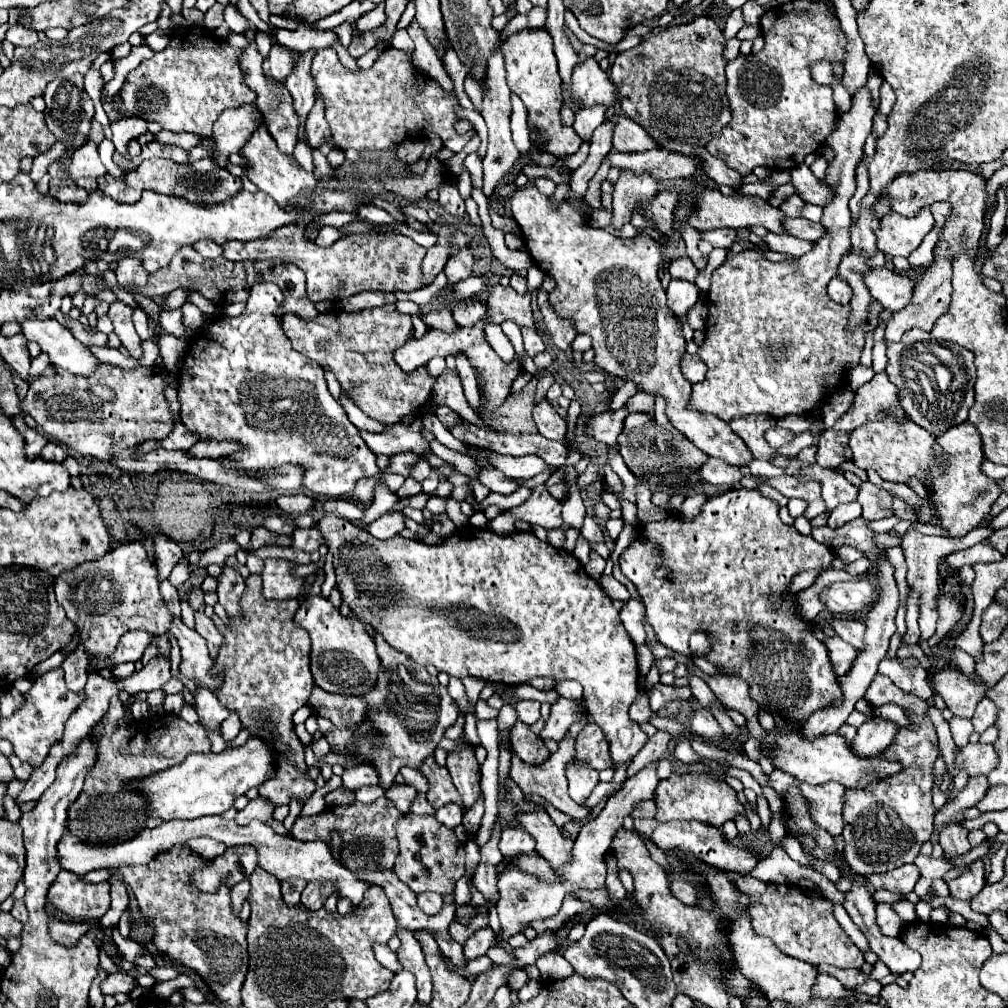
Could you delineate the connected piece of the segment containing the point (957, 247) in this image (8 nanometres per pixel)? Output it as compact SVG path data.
M921 169L917 173L901 173L887 189L885 195L891 199L891 209L901 213L901 215L917 215L917 211L923 205L931 205L935 201L951 201L953 203L953 213L947 217L947 223L939 235L939 239L949 241L951 251L955 257L957 251L961 251L961 247L965 247L969 251L969 257L977 255L977 247L979 247L979 237L983 231L983 217L985 211L989 207L989 199L987 199L987 189L985 189L985 181L983 177L979 177L977 173L971 171L927 171Z

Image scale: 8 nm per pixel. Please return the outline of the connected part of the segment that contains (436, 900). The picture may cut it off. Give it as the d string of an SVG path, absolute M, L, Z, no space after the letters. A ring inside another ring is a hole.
M421 893L421 895L417 895L417 905L427 915L435 915L443 907L443 895L437 895L437 893Z

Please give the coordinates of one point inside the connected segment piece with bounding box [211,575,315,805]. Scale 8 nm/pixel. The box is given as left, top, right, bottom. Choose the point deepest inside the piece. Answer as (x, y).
(265, 657)

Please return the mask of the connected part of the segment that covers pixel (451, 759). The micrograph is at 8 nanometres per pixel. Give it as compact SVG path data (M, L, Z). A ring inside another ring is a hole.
M461 737L461 741L465 741L463 749L455 749L451 753L447 753L447 769L453 777L453 785L457 787L465 813L479 801L481 797L481 767L473 755L473 747L467 743L465 737Z

